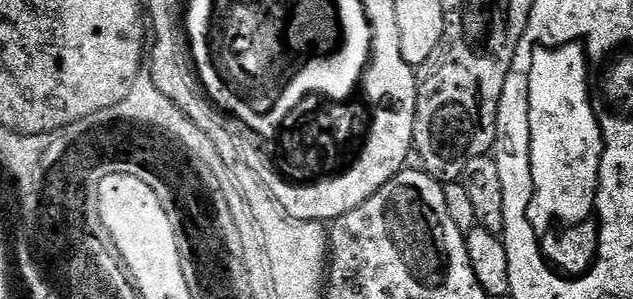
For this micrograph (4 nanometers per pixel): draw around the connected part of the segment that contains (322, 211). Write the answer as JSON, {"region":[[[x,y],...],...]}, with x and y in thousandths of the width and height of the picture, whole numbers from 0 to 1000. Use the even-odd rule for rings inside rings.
{"region":[[[621,365],[615,378],[597,388],[594,435],[588,452],[588,475],[583,478],[581,505],[577,505],[575,535],[550,595],[536,599],[528,612],[507,615],[506,625],[494,625],[488,635],[471,635],[468,629],[453,625],[450,612],[439,609],[431,582],[419,579],[415,609],[433,659],[441,672],[441,686],[447,686],[447,699],[453,699],[453,712],[460,712],[460,726],[477,732],[479,739],[498,739],[499,746],[513,746],[542,726],[548,712],[555,712],[555,699],[561,699],[567,686],[573,686],[573,672],[580,672],[596,635],[605,619],[611,619],[611,605],[618,605],[618,592],[624,592],[641,555],[640,545],[649,532],[652,488],[652,435],[656,431],[656,378],[651,365]],[[602,425],[624,425],[621,438],[602,438]]]}

